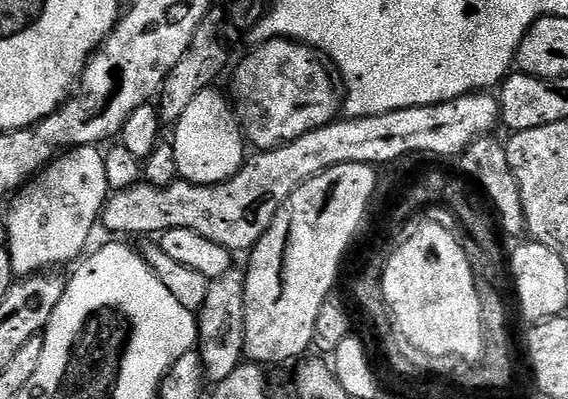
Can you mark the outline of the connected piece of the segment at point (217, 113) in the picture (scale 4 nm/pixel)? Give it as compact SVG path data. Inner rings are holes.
M218 89L196 93L192 105L184 109L172 127L178 175L187 183L224 183L239 171L248 155L242 124L238 121L231 100L214 90Z

